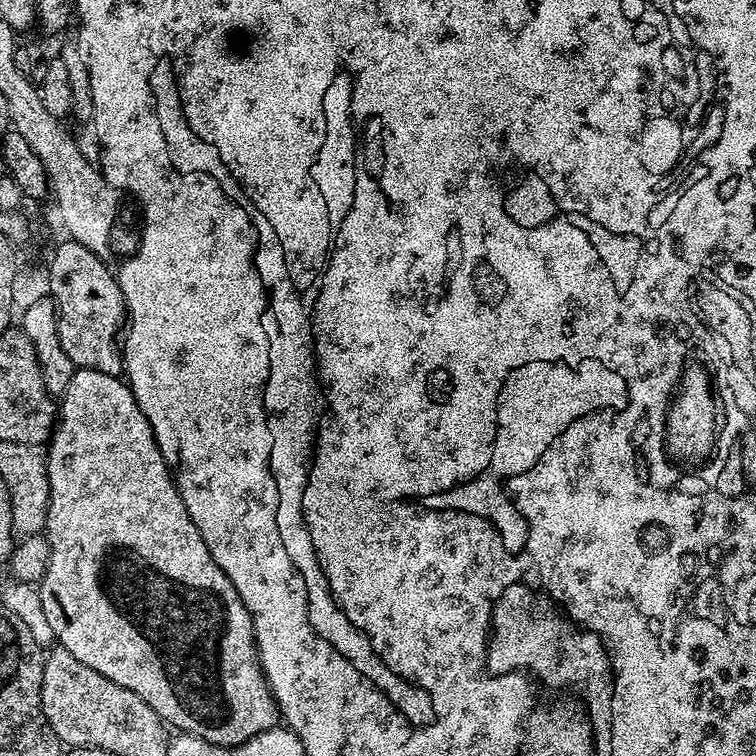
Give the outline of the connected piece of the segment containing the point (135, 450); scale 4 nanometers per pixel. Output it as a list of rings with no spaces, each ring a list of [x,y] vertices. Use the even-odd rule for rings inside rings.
[[[76,368],[58,404],[58,419],[47,445],[48,453],[48,523],[49,560],[44,577],[38,583],[42,607],[59,647],[70,650],[78,662],[98,670],[106,678],[134,690],[153,713],[157,712],[173,729],[184,734],[200,736],[215,744],[245,744],[250,738],[277,727],[278,705],[264,670],[260,666],[260,653],[256,646],[256,630],[252,615],[242,602],[234,582],[214,562],[198,526],[190,518],[182,502],[176,481],[164,461],[164,455],[152,433],[150,422],[142,414],[131,388],[120,376],[111,376],[93,368]]]

